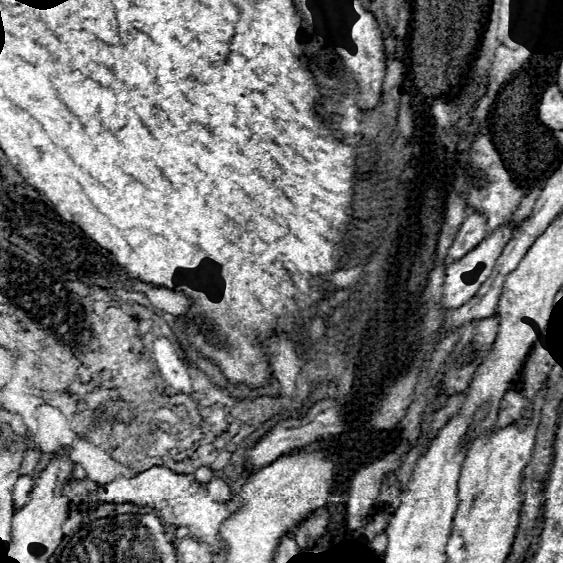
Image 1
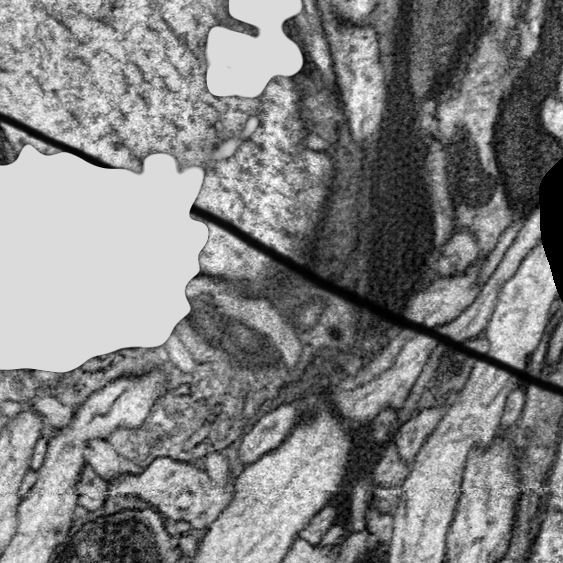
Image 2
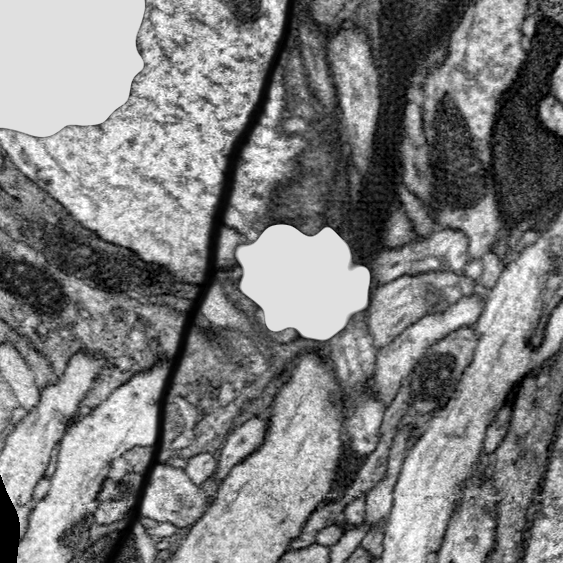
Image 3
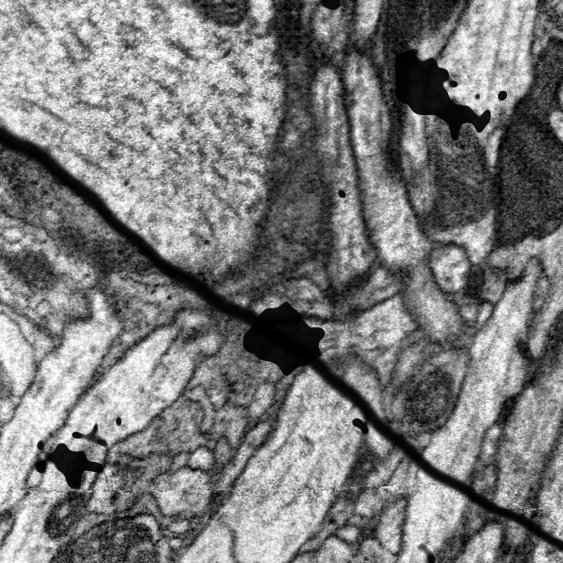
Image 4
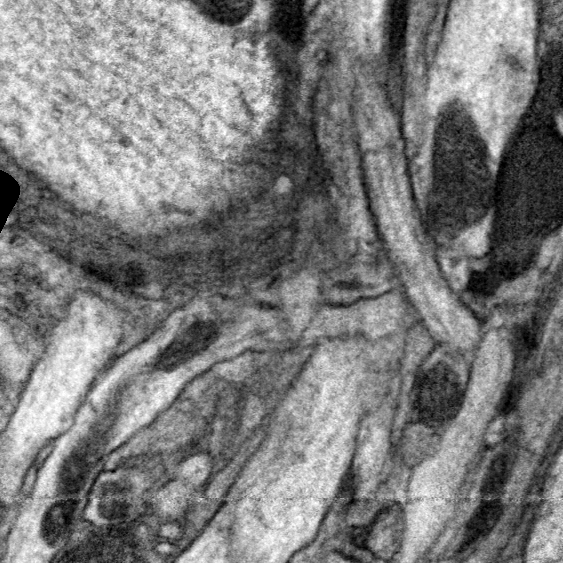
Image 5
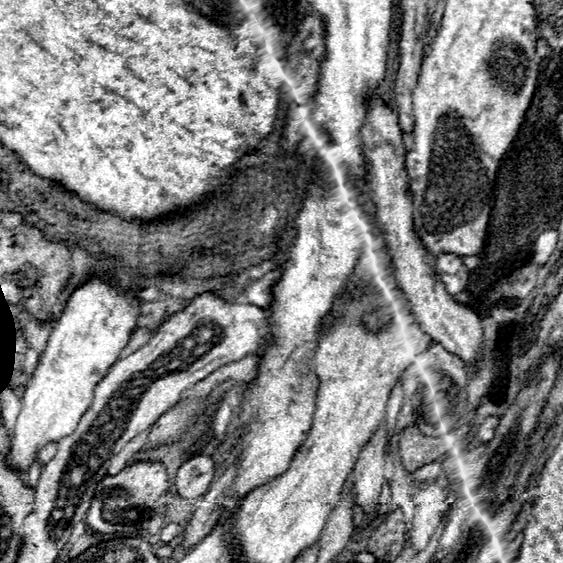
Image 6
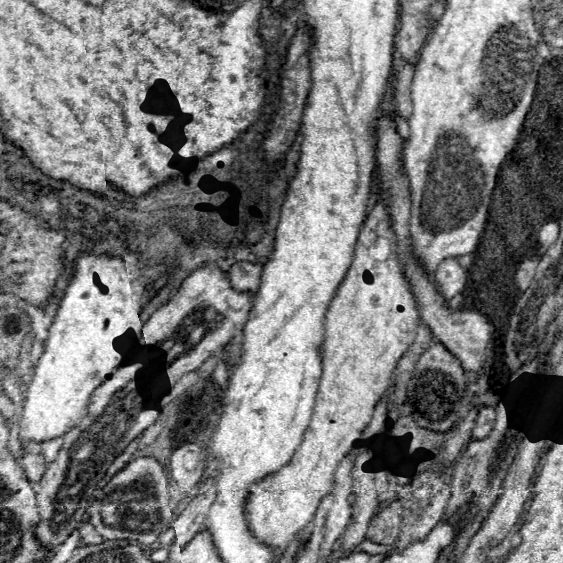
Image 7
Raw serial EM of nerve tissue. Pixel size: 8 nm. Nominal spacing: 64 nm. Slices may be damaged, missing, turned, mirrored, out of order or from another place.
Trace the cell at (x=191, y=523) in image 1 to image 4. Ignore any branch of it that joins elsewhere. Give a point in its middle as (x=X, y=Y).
(x=179, y=491)

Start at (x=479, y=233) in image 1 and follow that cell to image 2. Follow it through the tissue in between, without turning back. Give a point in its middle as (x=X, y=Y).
(x=461, y=253)

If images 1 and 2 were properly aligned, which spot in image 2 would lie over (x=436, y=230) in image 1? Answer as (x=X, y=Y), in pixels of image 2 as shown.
(x=433, y=238)

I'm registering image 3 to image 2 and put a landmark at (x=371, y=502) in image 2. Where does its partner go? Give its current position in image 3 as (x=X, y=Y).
(x=360, y=506)

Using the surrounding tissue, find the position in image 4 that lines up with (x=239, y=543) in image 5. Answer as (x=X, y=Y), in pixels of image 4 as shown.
(x=244, y=536)

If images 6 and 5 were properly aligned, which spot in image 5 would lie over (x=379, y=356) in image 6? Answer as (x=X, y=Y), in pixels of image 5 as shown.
(x=377, y=352)

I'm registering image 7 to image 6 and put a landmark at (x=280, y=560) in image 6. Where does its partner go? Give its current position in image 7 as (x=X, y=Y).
(x=276, y=548)

